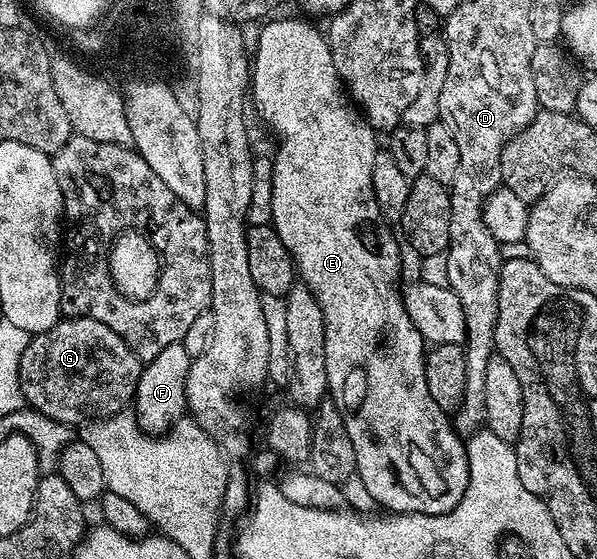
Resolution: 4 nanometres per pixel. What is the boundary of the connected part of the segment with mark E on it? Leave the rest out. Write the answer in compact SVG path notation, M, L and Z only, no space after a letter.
M275 19L272 23L264 22L259 31L259 44L253 51L253 66L251 69L250 94L255 94L255 103L263 114L263 119L271 123L275 135L279 138L279 152L275 155L275 172L269 183L271 215L270 222L275 232L281 237L285 249L291 254L297 268L300 280L313 293L317 305L323 314L323 336L325 337L325 377L330 402L335 403L339 410L341 421L345 425L345 433L349 433L349 441L353 441L353 453L357 453L357 479L363 482L367 495L375 503L380 503L383 509L400 515L444 515L449 513L465 497L465 489L469 485L469 461L467 460L467 445L464 436L455 429L452 416L433 401L429 394L429 385L425 385L425 340L413 325L409 313L403 304L399 279L399 243L391 236L392 228L381 218L379 206L373 193L373 161L377 144L375 128L367 124L360 108L349 98L343 80L339 78L333 65L333 53L327 44L327 36L318 31L311 23L303 19Z

